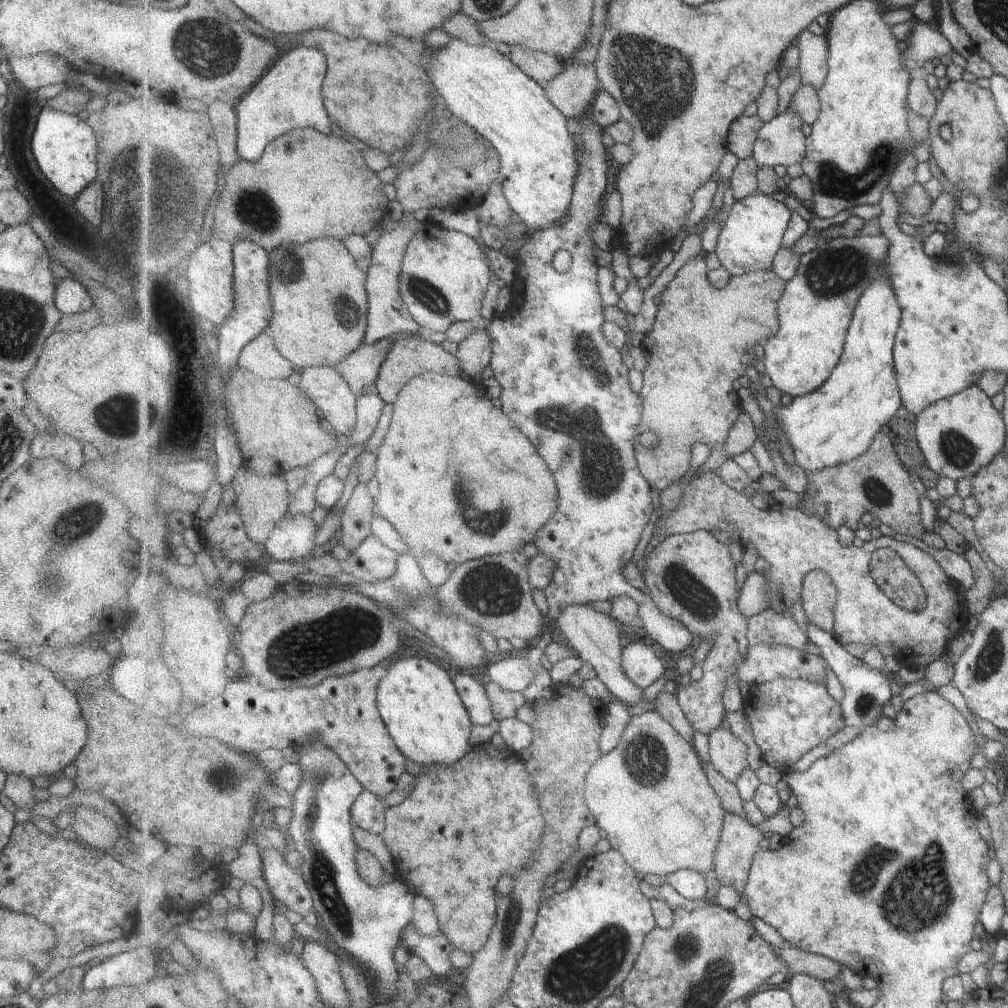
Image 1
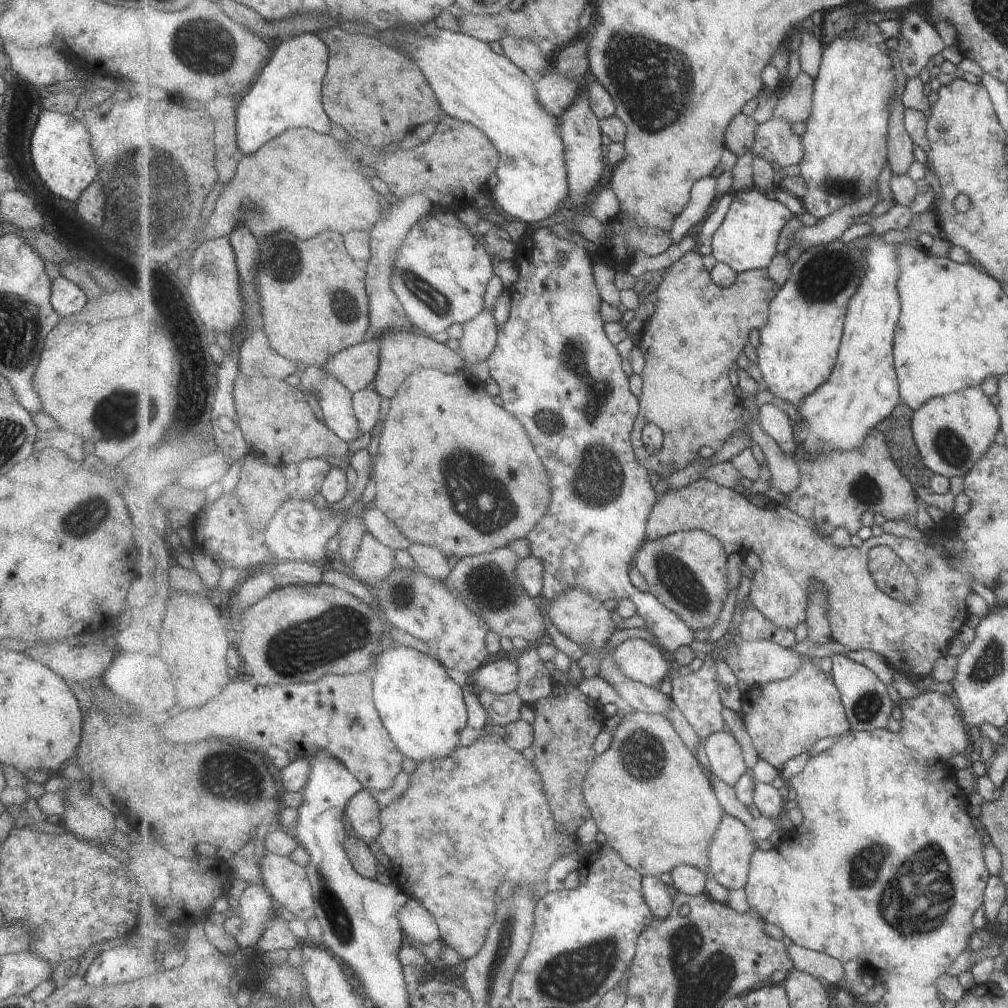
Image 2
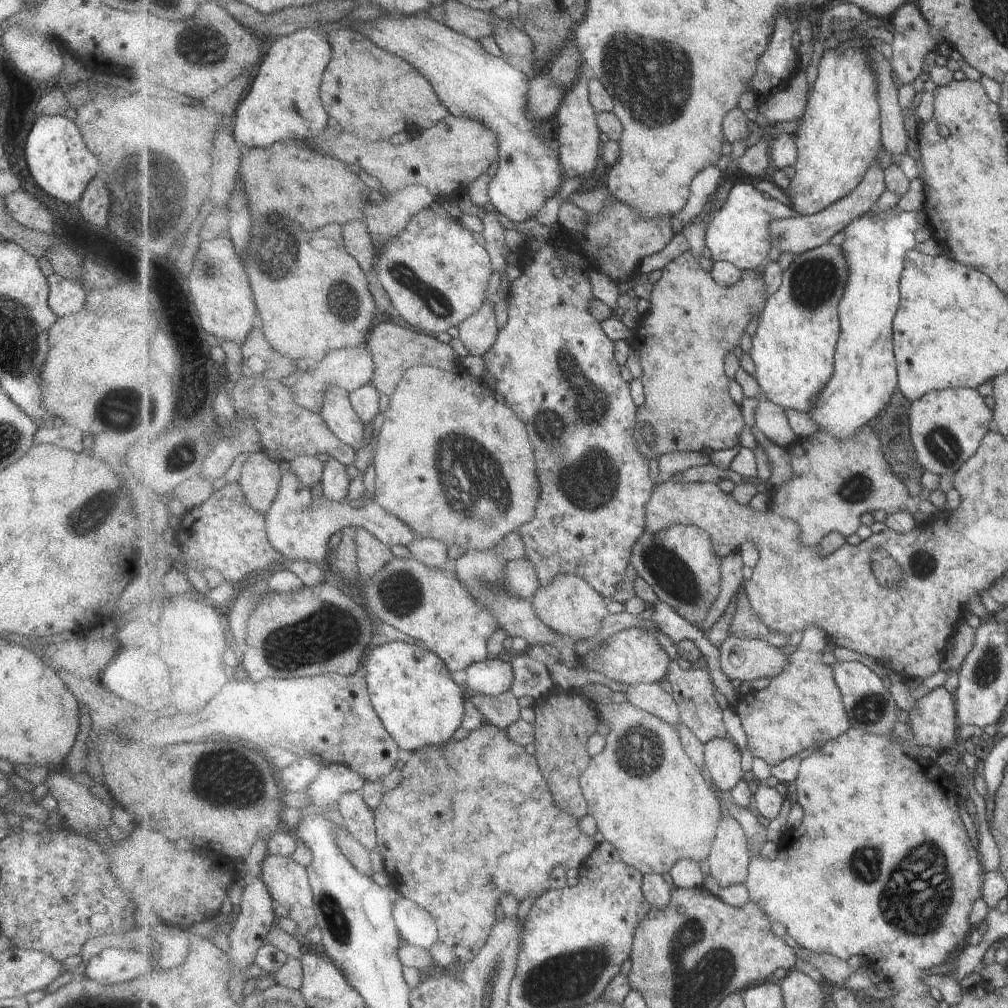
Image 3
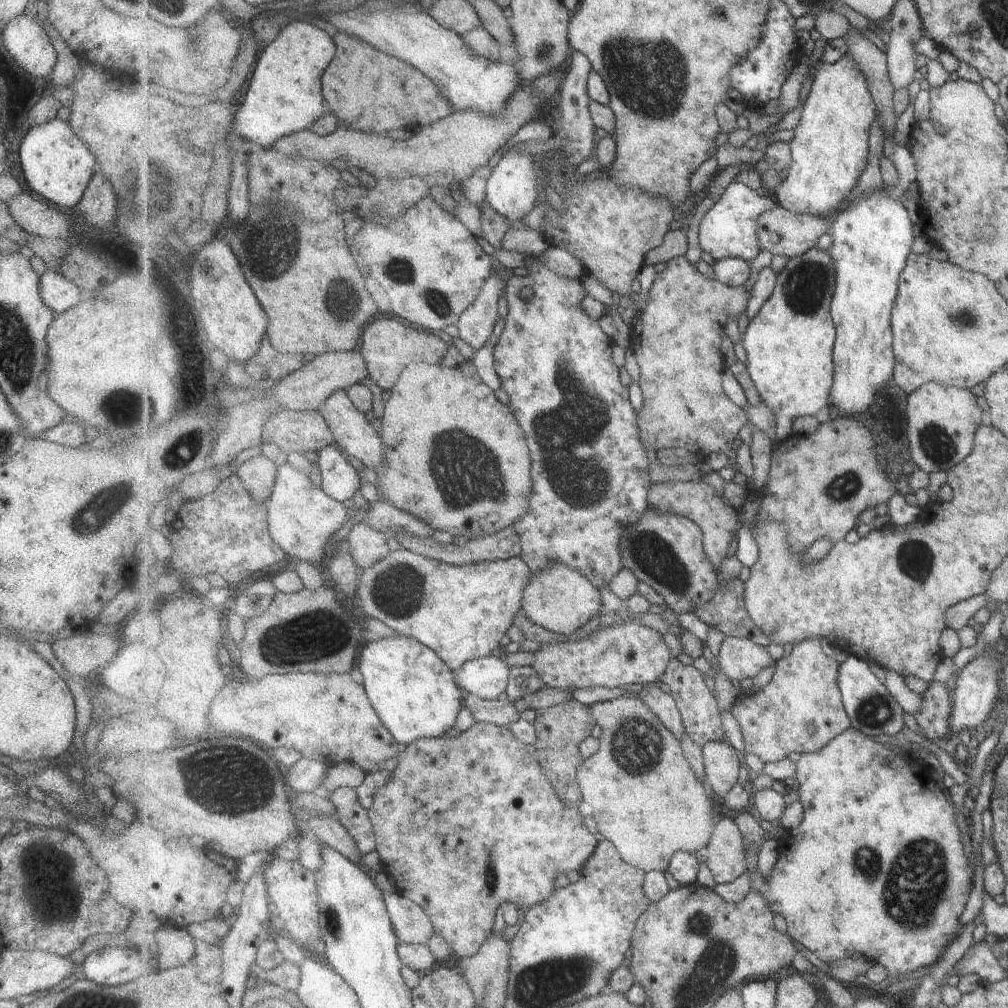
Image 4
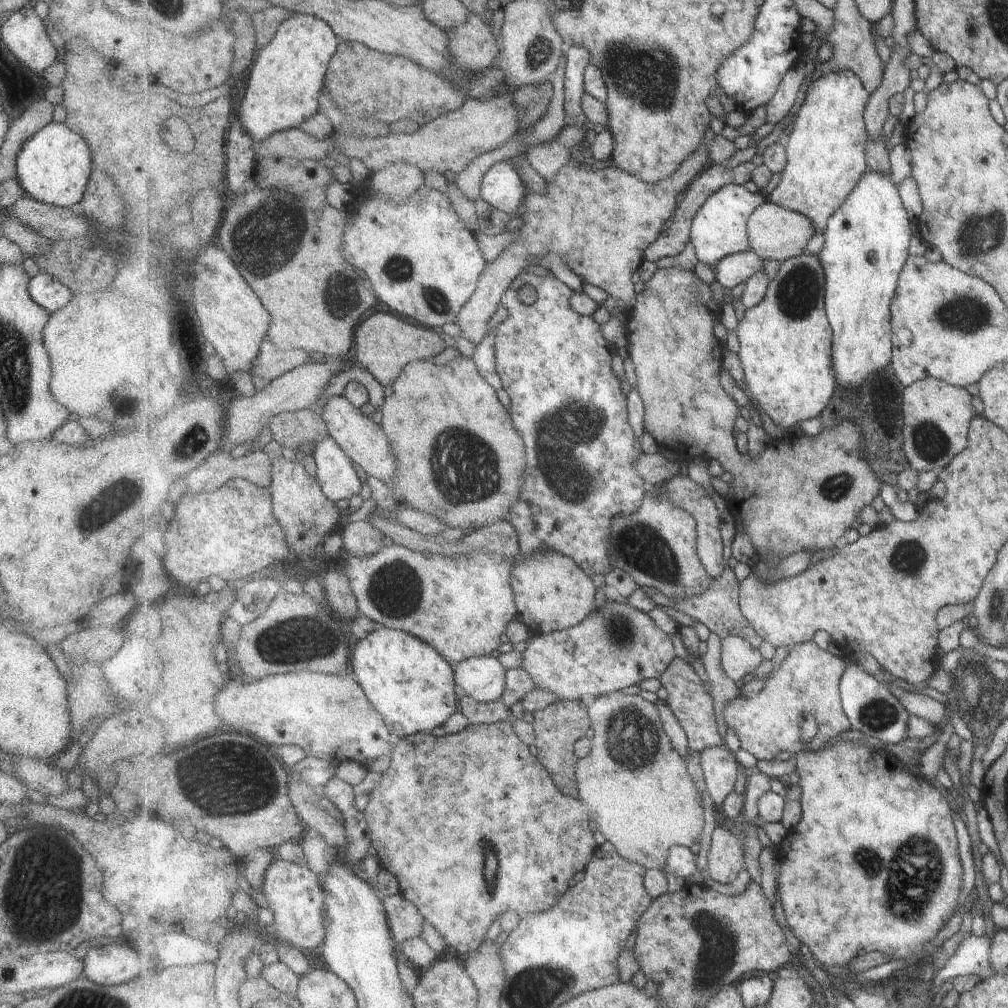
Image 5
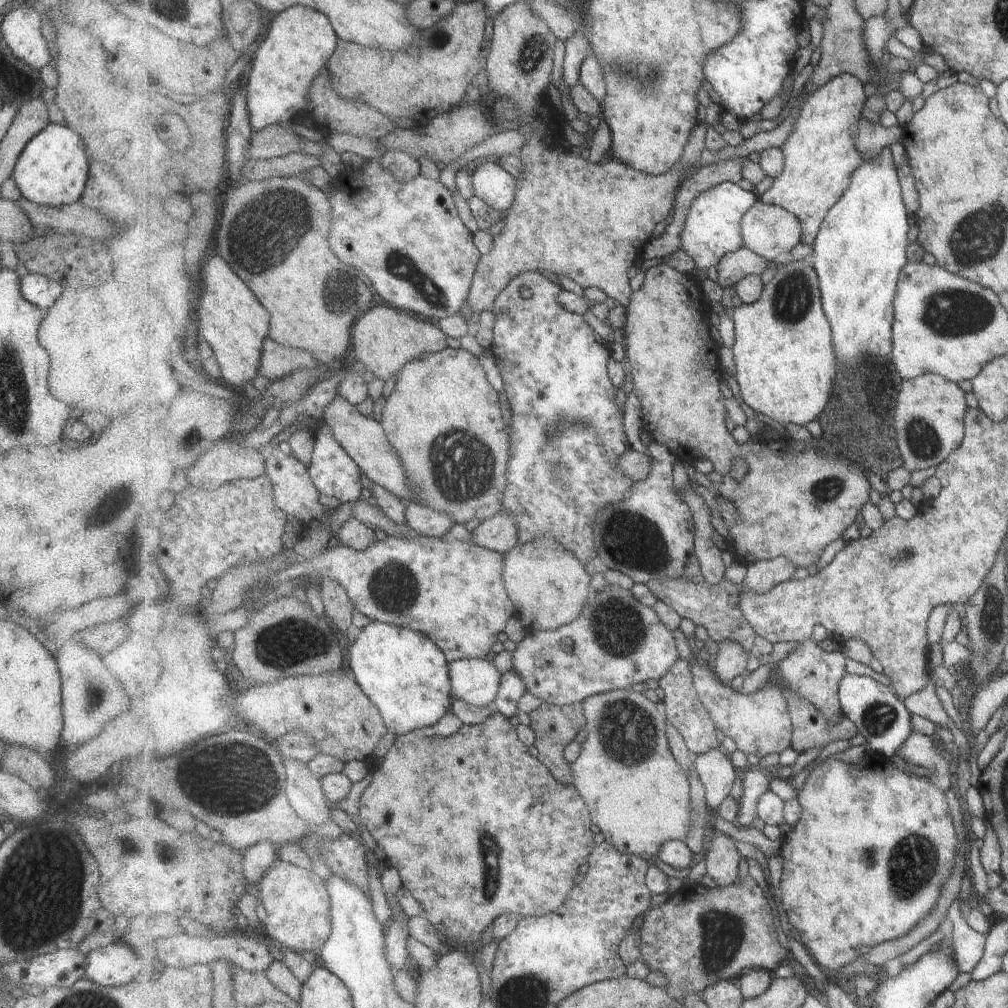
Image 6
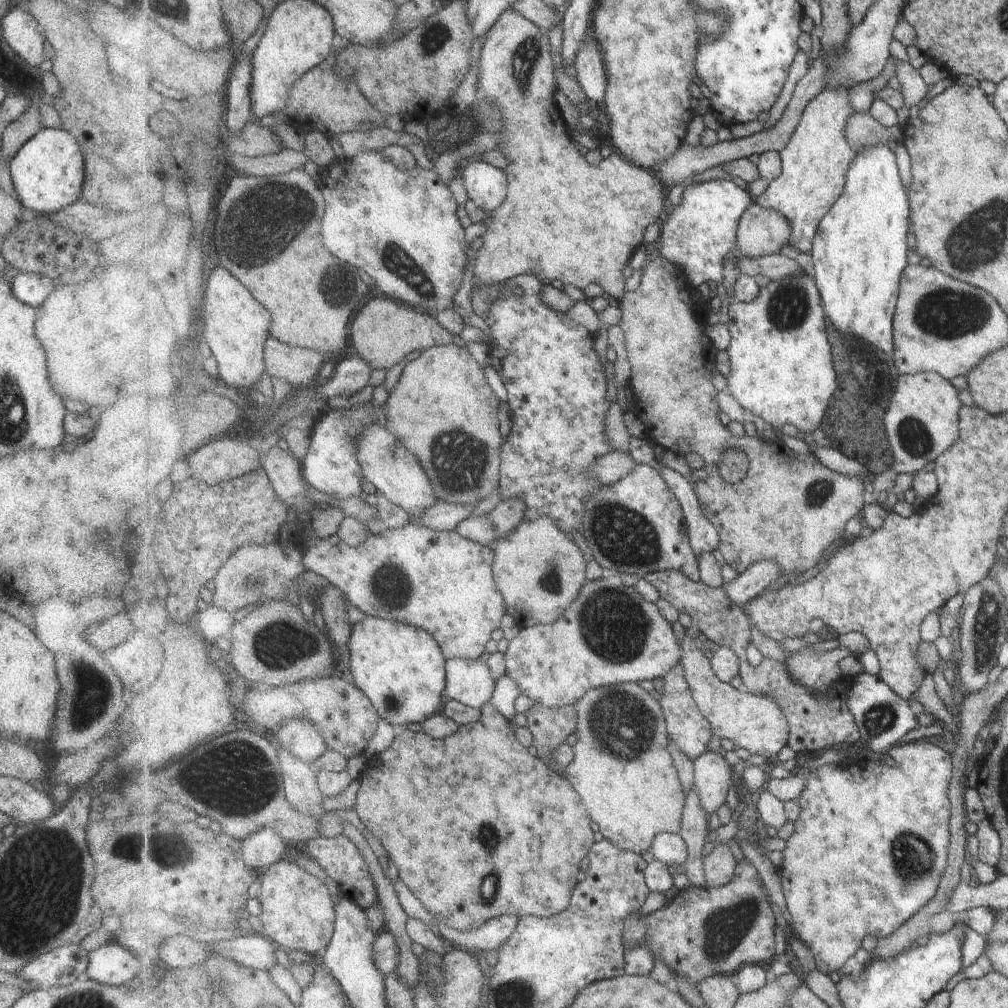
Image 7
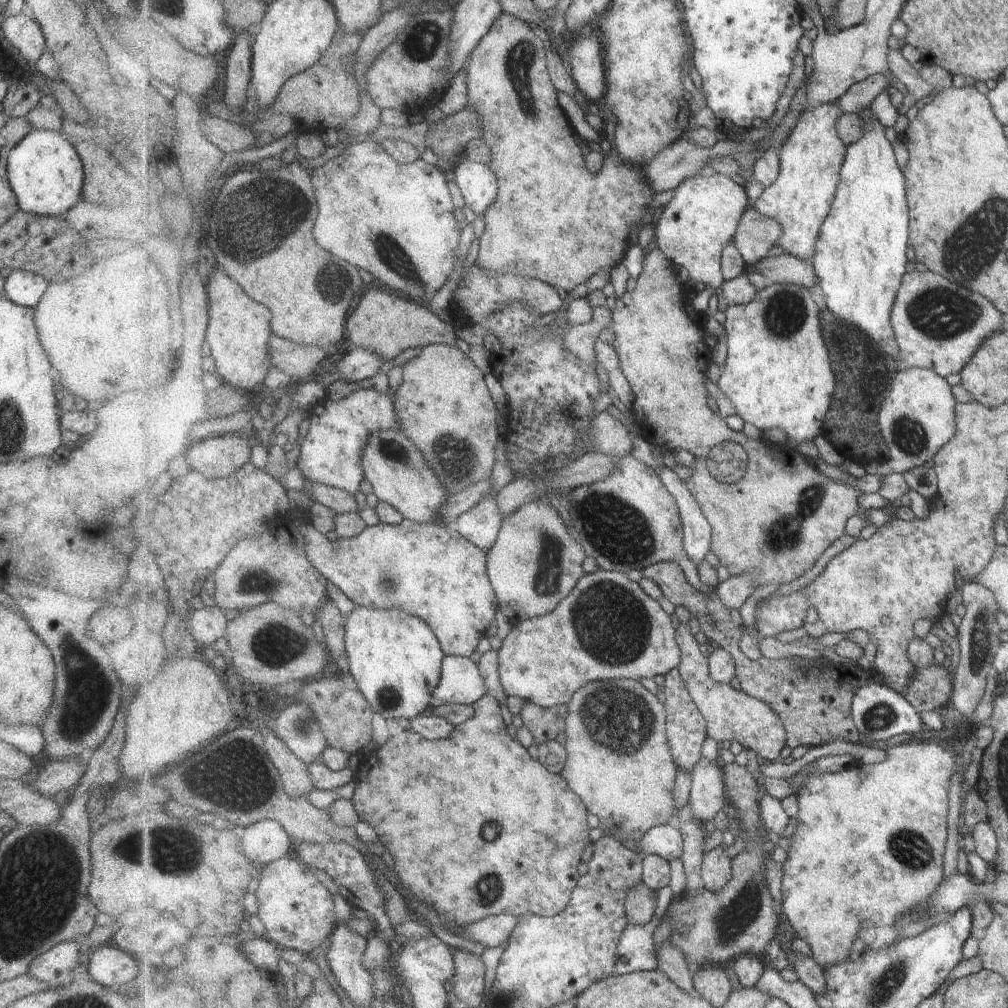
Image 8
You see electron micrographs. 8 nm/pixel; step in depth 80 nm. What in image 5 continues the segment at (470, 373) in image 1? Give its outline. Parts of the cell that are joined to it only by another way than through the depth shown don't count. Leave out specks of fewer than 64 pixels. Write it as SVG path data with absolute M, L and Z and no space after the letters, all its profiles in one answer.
M704 142L702 148L692 155L673 177L664 179L655 185L643 182L639 177L630 175L613 164L602 170L595 169L587 166L581 158L576 156L571 163L561 169L555 182L546 182L545 195L528 190L523 209L518 214L523 220L521 228L516 230L518 239L506 251L503 251L494 263L487 265L486 272L482 274L474 296L459 313L462 336L476 346L481 344L490 332L489 320L493 318L497 306L502 302L503 295L510 288L511 283L521 277L521 271L525 266L533 264L531 258L539 258L547 252L560 255L583 284L591 283L606 290L627 311L632 310L638 304L638 294L635 294L635 286L633 286L633 274L639 270L639 266L645 260L643 252L659 238L659 234L665 228L665 222L673 217L683 192L689 190L692 182L708 168L711 162L709 148L709 143Z

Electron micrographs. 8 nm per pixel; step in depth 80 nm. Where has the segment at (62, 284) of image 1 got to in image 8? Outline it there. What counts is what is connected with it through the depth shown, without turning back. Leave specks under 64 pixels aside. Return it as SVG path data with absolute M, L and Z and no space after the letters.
M12 269L5 279L2 292L8 301L33 308L39 302L48 283L49 278L21 269Z

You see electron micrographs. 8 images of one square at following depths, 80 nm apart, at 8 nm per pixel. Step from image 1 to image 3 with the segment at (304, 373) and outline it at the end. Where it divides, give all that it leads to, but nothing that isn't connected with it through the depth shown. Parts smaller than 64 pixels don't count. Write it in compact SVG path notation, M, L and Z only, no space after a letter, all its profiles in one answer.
M331 387L326 392L321 412L330 429L343 442L355 450L363 448L363 428L365 424L358 415L350 399L350 392L341 387Z

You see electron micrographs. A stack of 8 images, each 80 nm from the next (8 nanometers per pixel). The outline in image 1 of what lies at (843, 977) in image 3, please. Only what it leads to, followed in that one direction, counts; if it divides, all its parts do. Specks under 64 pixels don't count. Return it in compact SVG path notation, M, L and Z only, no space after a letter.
M774 947L774 953L779 957L786 966L786 980L791 980L796 974L805 973L822 981L829 980L831 982L840 978L843 966L823 955L816 955L797 947L777 948Z

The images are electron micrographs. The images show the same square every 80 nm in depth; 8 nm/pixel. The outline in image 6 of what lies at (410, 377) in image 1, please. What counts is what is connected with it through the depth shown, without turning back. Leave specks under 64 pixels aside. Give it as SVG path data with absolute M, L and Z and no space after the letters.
M385 303L383 306L373 307L355 323L352 344L359 365L363 365L383 382L399 374L408 362L419 359L421 354L440 353L451 346L449 337L436 323L423 322L417 316L411 316L408 311Z

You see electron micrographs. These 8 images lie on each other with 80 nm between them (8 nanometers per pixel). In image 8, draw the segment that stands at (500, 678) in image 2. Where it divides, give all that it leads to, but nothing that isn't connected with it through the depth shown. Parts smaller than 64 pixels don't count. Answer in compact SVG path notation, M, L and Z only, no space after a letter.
M446 655L442 664L442 677L434 692L435 698L445 703L474 705L488 693L478 663L471 658Z

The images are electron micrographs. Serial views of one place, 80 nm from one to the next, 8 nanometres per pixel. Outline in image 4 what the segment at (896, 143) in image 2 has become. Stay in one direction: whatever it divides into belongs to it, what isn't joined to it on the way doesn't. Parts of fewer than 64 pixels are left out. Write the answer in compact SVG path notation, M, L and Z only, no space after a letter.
M852 27L852 31L842 37L846 39L847 56L851 57L866 75L866 81L870 87L876 104L876 110L880 113L880 120L884 124L886 136L893 136L897 130L898 114L894 109L894 89L890 79L888 56L884 54L861 34L862 30Z

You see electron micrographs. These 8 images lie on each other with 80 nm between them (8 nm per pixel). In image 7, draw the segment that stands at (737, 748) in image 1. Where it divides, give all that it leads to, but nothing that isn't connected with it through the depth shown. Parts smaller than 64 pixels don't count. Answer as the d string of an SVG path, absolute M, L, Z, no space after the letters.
M707 751L694 760L694 784L700 794L703 808L710 815L727 802L729 788L734 784L734 769L722 751Z

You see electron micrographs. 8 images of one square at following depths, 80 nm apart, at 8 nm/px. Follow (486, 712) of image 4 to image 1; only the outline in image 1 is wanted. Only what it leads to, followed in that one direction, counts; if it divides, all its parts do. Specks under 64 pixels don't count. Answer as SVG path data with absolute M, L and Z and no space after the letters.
M483 680L481 683L489 695L494 718L497 721L515 719L517 710L525 706L526 698L521 691L506 691L501 685L489 680Z

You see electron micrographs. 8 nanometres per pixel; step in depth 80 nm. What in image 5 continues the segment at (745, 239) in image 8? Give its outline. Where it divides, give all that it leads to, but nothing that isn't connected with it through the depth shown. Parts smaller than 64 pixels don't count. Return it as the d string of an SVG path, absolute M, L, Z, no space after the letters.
M767 201L751 216L748 223L748 233L752 248L762 259L786 261L791 257L800 257L805 252L807 244L812 240L816 228L813 221L804 214L786 209Z

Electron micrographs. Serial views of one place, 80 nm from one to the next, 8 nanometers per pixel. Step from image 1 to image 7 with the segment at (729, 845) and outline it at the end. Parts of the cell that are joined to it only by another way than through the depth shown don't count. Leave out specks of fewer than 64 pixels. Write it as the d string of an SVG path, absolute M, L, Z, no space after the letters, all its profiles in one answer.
M724 841L715 842L712 851L704 857L706 884L709 887L722 887L729 884L738 868L731 848Z

